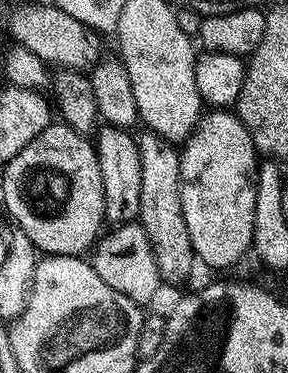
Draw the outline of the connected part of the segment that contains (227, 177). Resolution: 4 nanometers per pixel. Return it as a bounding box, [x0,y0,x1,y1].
[180,108,258,270]

